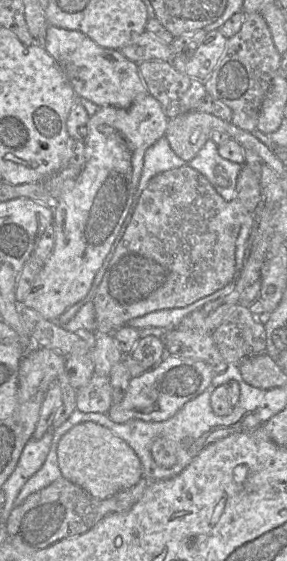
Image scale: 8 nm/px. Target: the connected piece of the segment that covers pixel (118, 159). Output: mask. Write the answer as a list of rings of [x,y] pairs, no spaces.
[[[150,94],[139,95],[129,108],[112,106],[99,107],[90,116],[86,126],[84,145],[86,162],[81,174],[65,182],[57,205],[53,208],[53,229],[55,243],[46,262],[33,282],[33,285],[20,303],[29,307],[50,321],[57,319],[71,306],[85,298],[92,288],[97,273],[106,268],[109,256],[120,242],[126,226],[134,212],[141,192],[137,191],[143,170],[146,151],[164,137],[169,118],[160,103]]]

